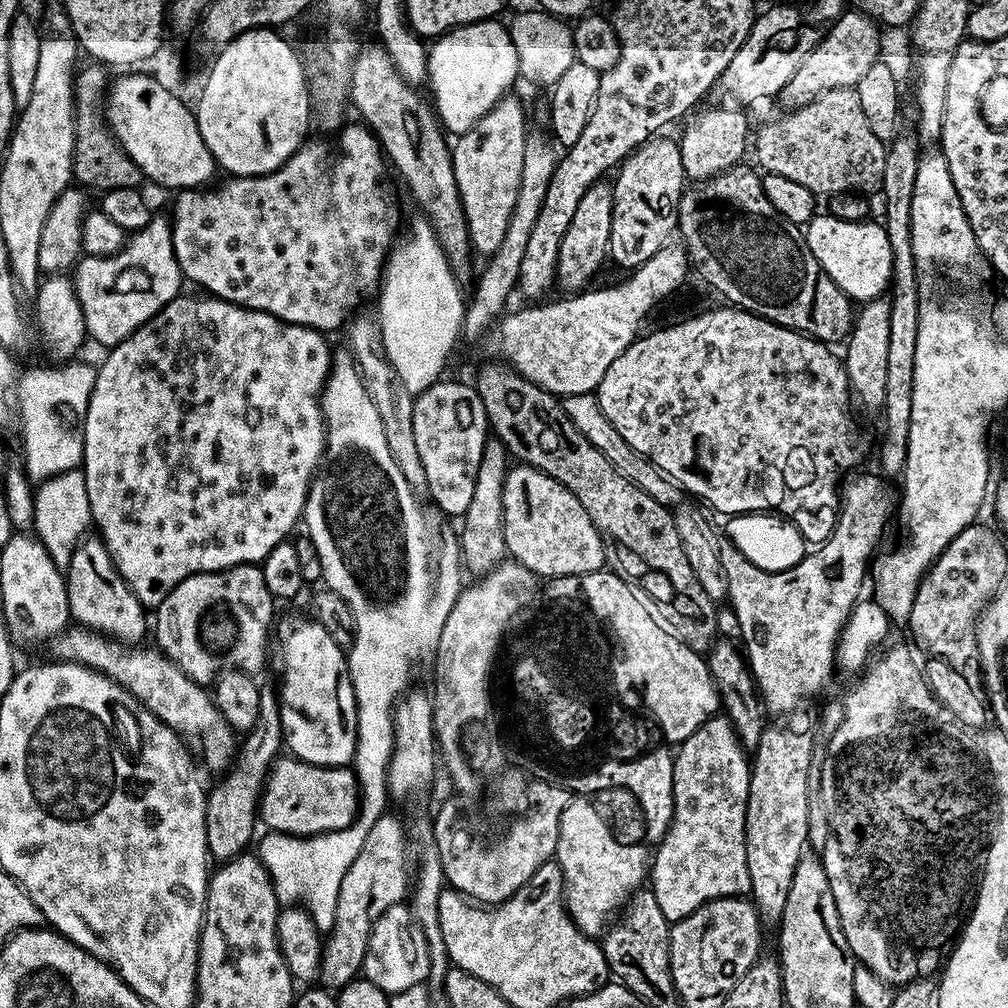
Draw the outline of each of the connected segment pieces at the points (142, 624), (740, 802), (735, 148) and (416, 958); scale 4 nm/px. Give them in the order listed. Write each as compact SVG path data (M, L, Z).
M84 538L76 545L73 556L66 569L66 583L68 586L68 601L70 602L70 610L72 611L71 619L75 621L79 627L91 628L93 632L98 632L102 636L107 636L119 643L129 646L135 645L144 636L144 631L149 631L150 620L146 617L146 610L138 602L138 598L134 598L134 594L130 590L130 586L126 586L126 582L122 578L122 574L118 574L118 570L114 566L114 562L108 553L108 547L104 545L104 541L99 538Z
M723 714L711 716L710 719L690 738L686 738L684 743L679 745L674 752L674 818L672 824L668 827L668 832L664 835L663 840L659 841L660 848L650 860L650 887L654 898L658 898L658 907L662 909L662 914L666 914L669 922L681 920L682 917L688 916L694 910L698 910L706 902L711 900L721 900L727 896L747 897L752 891L750 886L750 870L746 870L746 802L748 801L748 778L750 775L750 760L746 755L746 749L736 736L736 731L732 729L732 723L728 717Z
M731 107L708 108L705 112L697 111L683 125L683 127L685 126L684 133L678 136L678 143L682 154L684 175L689 181L709 180L711 176L717 176L718 173L726 171L727 168L732 168L745 159L744 151L747 148L749 151L750 148L748 120L740 113L743 111L739 107Z
M407 903L390 906L374 922L364 955L363 979L374 982L382 991L395 994L410 990L410 986L424 984L430 970L430 954L423 930L412 917Z

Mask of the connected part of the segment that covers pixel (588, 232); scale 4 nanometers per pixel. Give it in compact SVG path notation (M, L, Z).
M597 182L582 194L582 202L578 202L578 210L574 210L574 218L570 221L570 230L562 238L562 246L558 250L556 260L555 283L568 290L580 290L600 267L609 259L608 243L610 242L610 226L612 225L612 190L611 183Z

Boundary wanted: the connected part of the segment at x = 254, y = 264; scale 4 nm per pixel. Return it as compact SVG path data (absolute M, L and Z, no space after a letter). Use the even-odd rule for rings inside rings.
M345 123L338 132L340 149L337 150L336 157L332 160L332 169L328 169L328 164L324 161L328 156L327 146L305 142L281 168L265 176L232 176L225 184L218 185L213 192L204 192L208 190L194 188L177 191L176 201L172 204L172 212L170 211L170 219L172 221L172 246L180 267L181 277L185 281L193 280L200 287L197 289L205 293L221 300L228 300L231 304L240 304L244 308L253 308L259 312L276 316L279 320L285 320L287 324L314 328L321 334L329 334L328 332L334 331L340 323L341 327L353 315L352 310L356 303L367 292L375 293L381 287L386 257L393 243L392 228L400 224L400 212L396 209L396 200L388 193L388 188L384 185L386 160L380 147L380 141L363 123L360 123L361 125L347 124Z

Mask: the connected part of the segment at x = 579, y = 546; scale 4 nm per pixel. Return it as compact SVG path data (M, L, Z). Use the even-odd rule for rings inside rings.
M512 466L504 479L502 490L502 510L504 511L504 547L507 555L517 564L526 566L537 578L579 578L587 572L598 572L605 567L604 537L594 526L590 514L582 510L582 502L544 472L527 466Z

